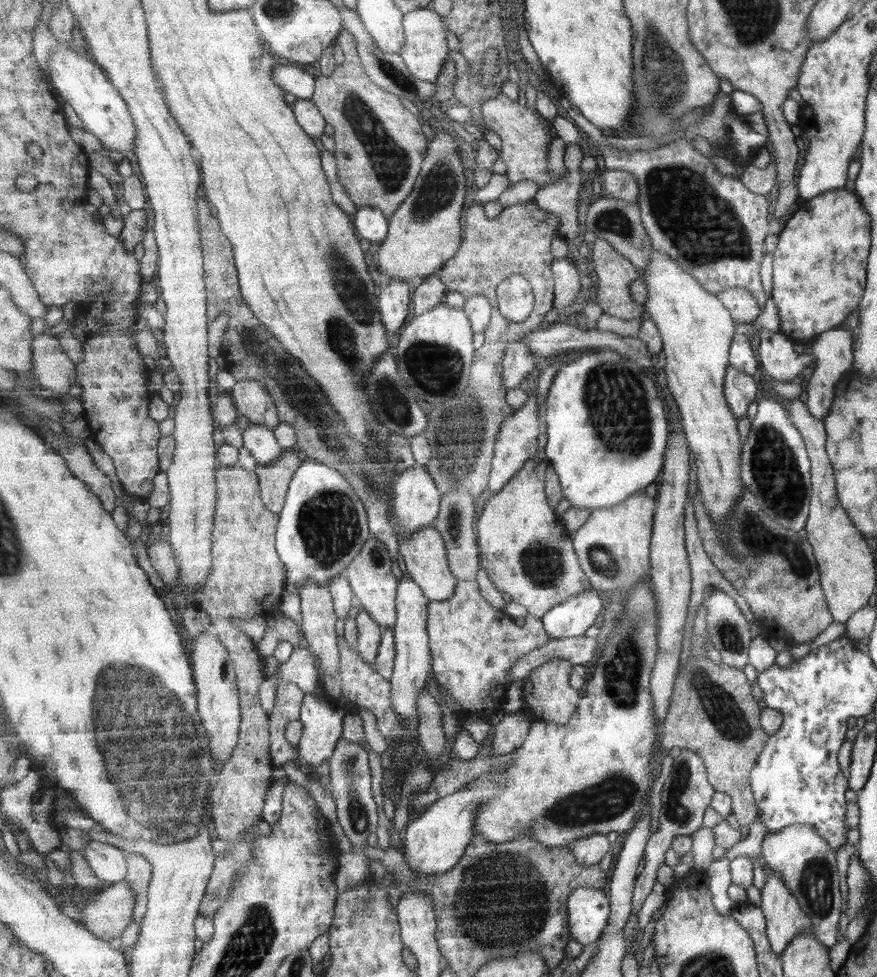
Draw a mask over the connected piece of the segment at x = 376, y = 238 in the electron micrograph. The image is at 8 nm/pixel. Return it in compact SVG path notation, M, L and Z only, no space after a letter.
M364 206L353 217L357 223L357 232L361 234L364 243L377 242L381 245L388 237L389 221L382 210Z

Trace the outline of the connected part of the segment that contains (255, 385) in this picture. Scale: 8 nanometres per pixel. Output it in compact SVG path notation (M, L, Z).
M238 382L229 392L238 410L252 424L275 430L280 424L278 408L261 382Z

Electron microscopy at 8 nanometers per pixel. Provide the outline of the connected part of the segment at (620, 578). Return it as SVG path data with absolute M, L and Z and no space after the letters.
M645 494L633 495L622 504L592 510L589 520L572 534L580 565L595 589L626 590L650 574L656 505L657 501Z

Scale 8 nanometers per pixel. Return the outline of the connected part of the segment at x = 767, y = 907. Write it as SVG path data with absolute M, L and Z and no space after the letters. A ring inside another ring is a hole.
M766 872L766 880L760 890L761 914L770 949L781 956L789 941L799 933L811 933L809 918L799 910L797 900L791 896L789 889L781 878L773 872Z

